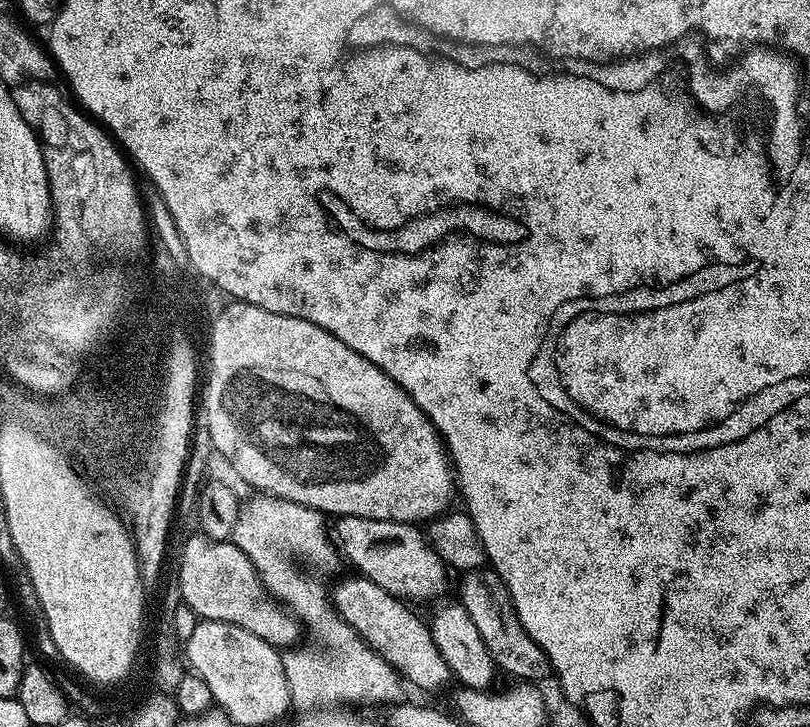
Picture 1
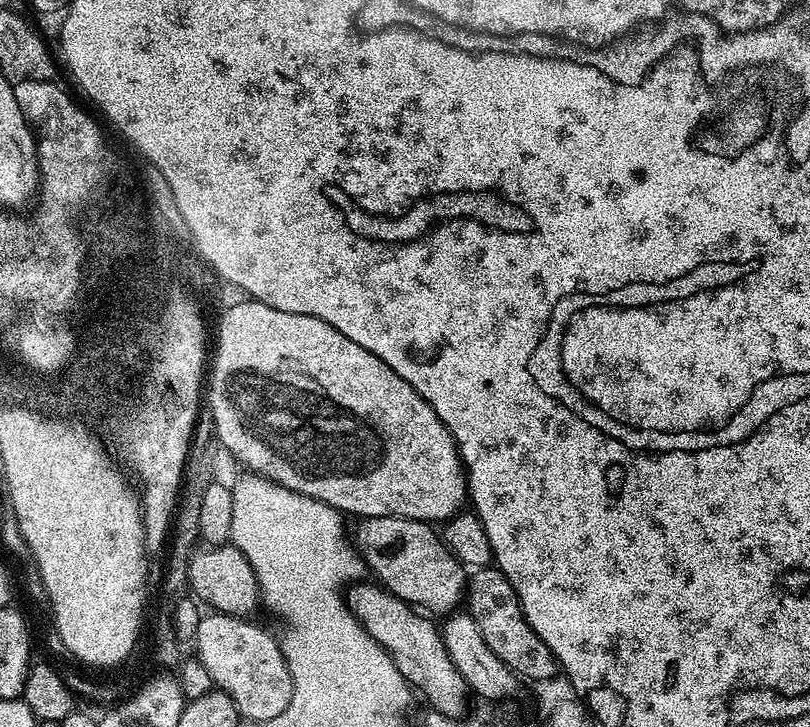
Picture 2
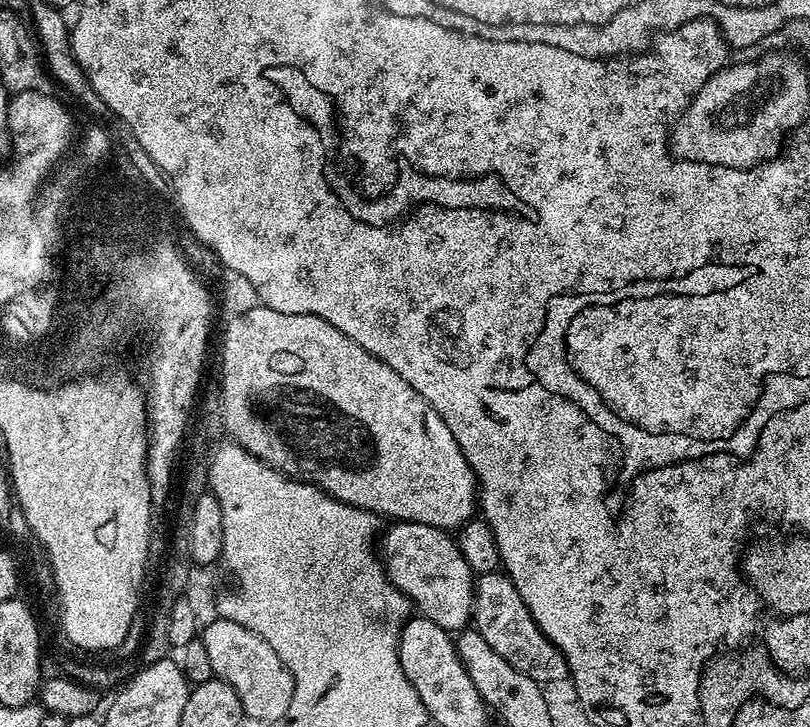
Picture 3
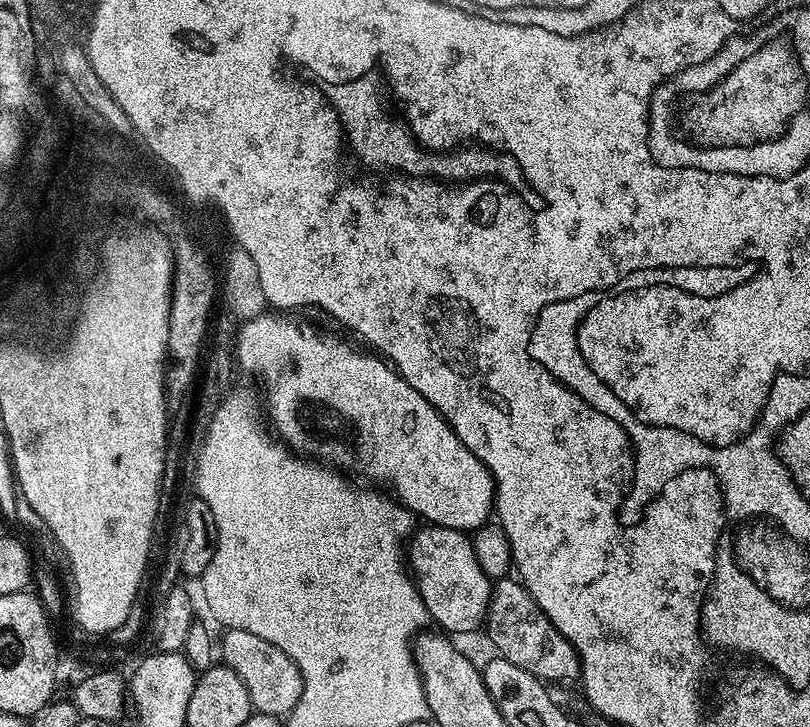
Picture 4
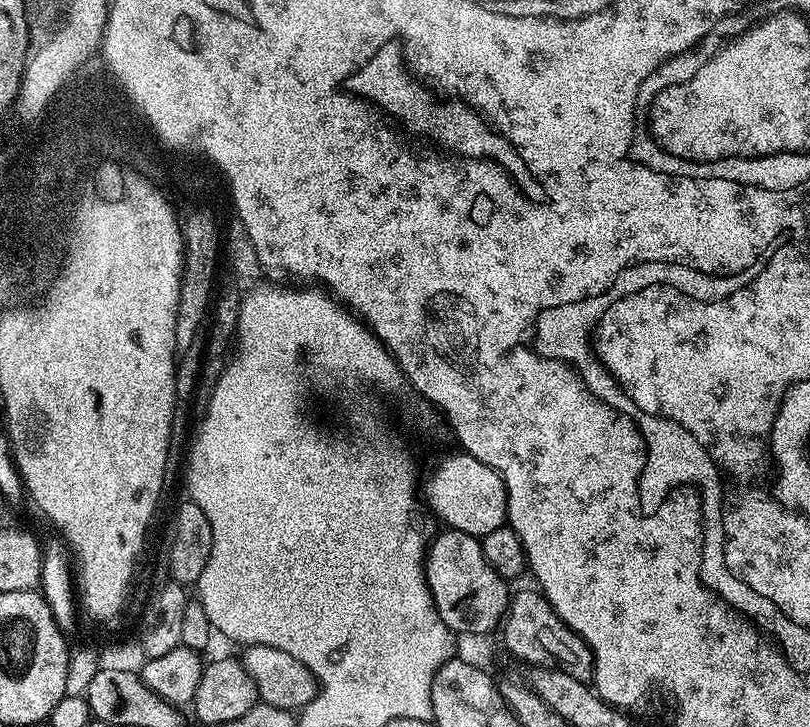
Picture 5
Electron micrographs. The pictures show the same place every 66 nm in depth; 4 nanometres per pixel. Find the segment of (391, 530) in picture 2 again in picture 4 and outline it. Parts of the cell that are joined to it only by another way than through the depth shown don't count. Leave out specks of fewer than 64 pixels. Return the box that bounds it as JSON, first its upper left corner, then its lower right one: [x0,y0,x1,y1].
[406,527,493,634]

